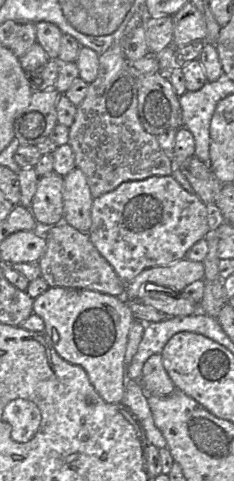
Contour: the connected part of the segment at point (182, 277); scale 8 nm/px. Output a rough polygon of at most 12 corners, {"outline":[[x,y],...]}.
{"outline":[[183,258],[147,268],[126,283],[123,299],[139,301],[141,285],[174,292],[204,278],[203,262]]}

